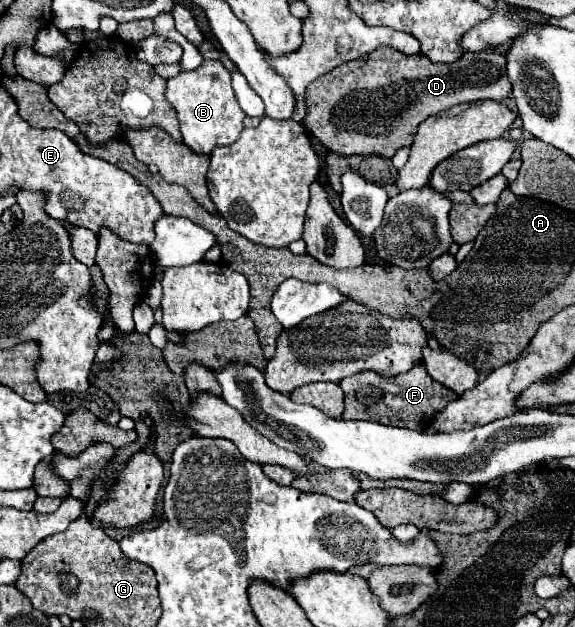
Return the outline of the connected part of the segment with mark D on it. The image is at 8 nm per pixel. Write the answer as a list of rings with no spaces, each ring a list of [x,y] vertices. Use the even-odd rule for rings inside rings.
[[[390,45],[374,49],[370,55],[356,61],[342,63],[338,69],[318,77],[306,89],[306,119],[302,121],[306,129],[320,139],[324,147],[338,155],[380,155],[392,157],[400,147],[408,147],[414,141],[418,125],[458,103],[494,99],[506,101],[510,97],[512,83],[506,73],[506,57],[492,51],[464,53],[456,63],[432,63],[424,55],[404,55]]]

